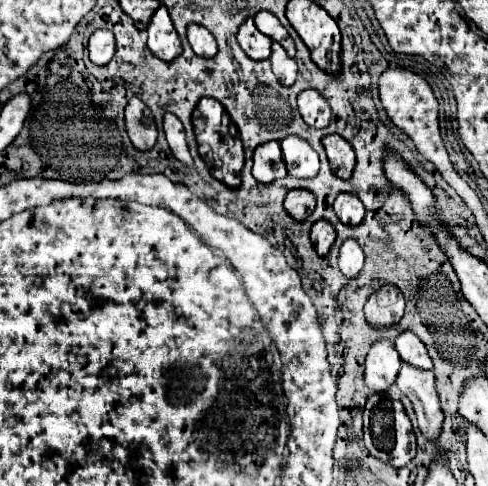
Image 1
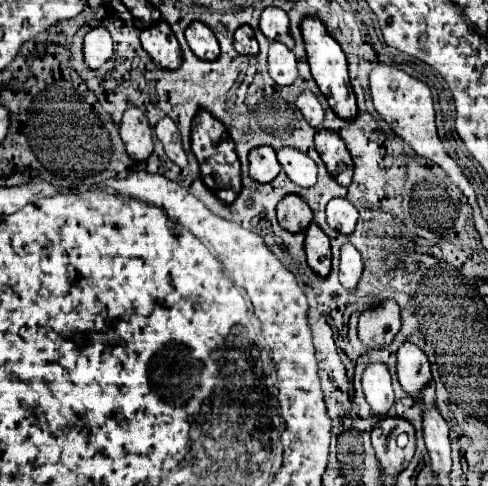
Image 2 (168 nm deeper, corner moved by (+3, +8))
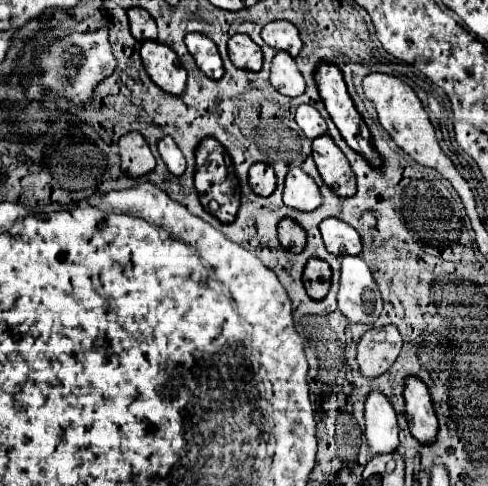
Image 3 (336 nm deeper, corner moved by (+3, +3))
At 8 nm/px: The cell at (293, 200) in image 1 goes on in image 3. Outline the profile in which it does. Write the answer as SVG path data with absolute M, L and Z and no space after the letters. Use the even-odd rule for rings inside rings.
M282 219L278 223L278 239L284 249L292 249L294 253L300 253L302 247L306 245L306 231L296 225L294 219Z

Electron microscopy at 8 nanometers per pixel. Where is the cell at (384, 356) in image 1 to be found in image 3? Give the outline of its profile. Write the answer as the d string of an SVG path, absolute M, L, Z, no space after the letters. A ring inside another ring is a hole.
M382 391L366 397L366 439L372 453L390 453L398 447L398 423L394 407Z

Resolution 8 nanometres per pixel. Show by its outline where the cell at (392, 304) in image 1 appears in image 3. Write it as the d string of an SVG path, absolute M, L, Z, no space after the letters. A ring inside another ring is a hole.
M396 325L372 327L358 341L358 367L368 377L378 377L392 367L402 349L402 337Z

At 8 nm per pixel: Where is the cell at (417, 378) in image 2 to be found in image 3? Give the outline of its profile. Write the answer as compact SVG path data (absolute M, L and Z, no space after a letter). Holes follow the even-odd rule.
M410 375L404 381L404 399L406 399L406 417L412 435L420 443L432 443L438 431L438 419L432 409L430 391L422 379Z

